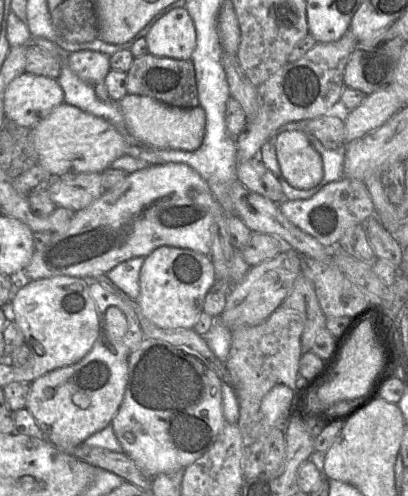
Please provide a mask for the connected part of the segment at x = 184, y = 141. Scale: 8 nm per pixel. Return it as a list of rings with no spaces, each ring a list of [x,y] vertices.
[[[127,94],[118,101],[126,128],[136,143],[156,149],[182,151],[197,150],[204,139],[205,111],[199,105],[194,108],[171,106],[148,96]]]

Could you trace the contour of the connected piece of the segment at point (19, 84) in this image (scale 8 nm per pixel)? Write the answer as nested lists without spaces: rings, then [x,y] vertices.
[[[25,72],[5,91],[5,117],[32,128],[63,102],[64,92],[57,79]]]

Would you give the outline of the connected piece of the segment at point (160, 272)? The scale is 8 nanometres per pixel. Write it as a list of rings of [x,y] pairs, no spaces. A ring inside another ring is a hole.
[[[161,246],[145,257],[140,270],[137,300],[143,315],[163,329],[193,329],[207,292],[216,281],[210,255],[171,246]]]

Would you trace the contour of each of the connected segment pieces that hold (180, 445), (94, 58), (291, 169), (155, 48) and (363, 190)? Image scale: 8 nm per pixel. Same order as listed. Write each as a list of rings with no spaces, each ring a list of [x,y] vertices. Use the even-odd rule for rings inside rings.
[[[144,338],[129,358],[124,398],[111,422],[123,453],[152,478],[161,473],[186,469],[213,446],[225,424],[222,380],[217,374],[181,348],[165,341]]]
[[[92,50],[72,52],[69,56],[69,65],[81,80],[92,85],[105,80],[111,70],[110,57]]]
[[[278,131],[275,135],[275,149],[280,176],[290,186],[308,190],[321,182],[324,174],[322,158],[305,132]]]
[[[184,7],[164,14],[145,36],[150,54],[177,60],[191,60],[196,47],[196,31]]]
[[[346,177],[323,186],[308,199],[284,200],[279,208],[288,221],[314,237],[324,247],[337,246],[350,227],[365,224],[375,214],[373,201],[364,182]]]

